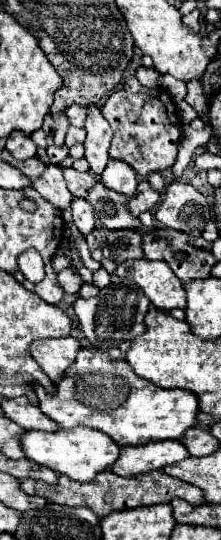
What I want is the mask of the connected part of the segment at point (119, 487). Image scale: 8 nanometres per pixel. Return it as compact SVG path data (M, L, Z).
M104 470L104 472L98 472L98 476L90 484L66 480L66 476L58 476L58 482L54 486L42 484L38 480L22 480L20 488L26 494L42 496L48 502L54 502L54 504L60 504L60 506L86 506L98 518L104 518L110 512L120 512L120 510L130 510L130 508L138 508L138 506L152 506L152 504L170 502L172 498L182 498L192 506L204 504L204 496L202 496L200 488L194 488L192 484L186 484L178 478L166 476L160 470L150 470L146 474L138 474L138 476L130 476L130 478L122 478L122 476L116 476L110 470Z

